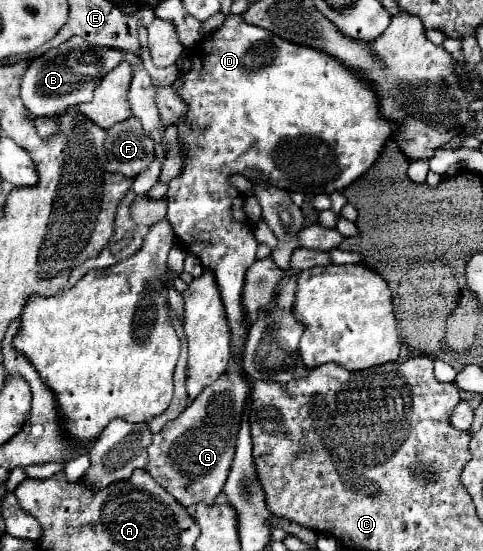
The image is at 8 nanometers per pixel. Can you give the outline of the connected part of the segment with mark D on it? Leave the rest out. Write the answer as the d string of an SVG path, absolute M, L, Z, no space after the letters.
M227 16L225 24L219 30L215 30L209 36L205 36L203 40L199 40L199 44L195 44L187 52L187 58L191 60L191 68L183 76L179 76L179 80L183 82L183 88L181 88L179 96L187 104L187 112L185 112L185 118L175 124L177 130L179 130L179 142L181 142L181 150L185 154L185 162L183 162L181 174L167 184L167 220L173 226L173 232L175 232L177 240L183 242L187 252L197 256L205 270L213 272L215 282L217 282L219 292L221 292L221 300L225 304L227 322L229 322L229 330L231 330L231 356L241 358L243 356L243 348L245 348L245 340L247 340L247 322L249 322L247 320L247 310L243 308L243 302L241 302L241 296L243 296L245 272L255 262L257 240L253 236L253 230L249 226L247 214L243 210L245 200L237 200L239 192L231 184L231 176L239 174L239 176L245 176L251 182L269 182L269 184L275 184L281 190L301 192L301 194L311 194L311 196L315 196L315 194L331 194L331 192L337 192L337 190L341 192L353 180L357 180L363 172L367 172L367 168L371 168L371 164L377 160L385 140L391 136L395 126L381 118L381 114L377 110L377 100L375 100L373 88L369 84L363 84L363 78L357 78L353 74L353 70L343 66L339 60L333 60L331 56L327 56L323 52L317 52L315 48L299 46L299 44L293 44L293 42L287 42L287 40L275 36L273 32L265 32L259 26L249 26L243 20L243 16Z

